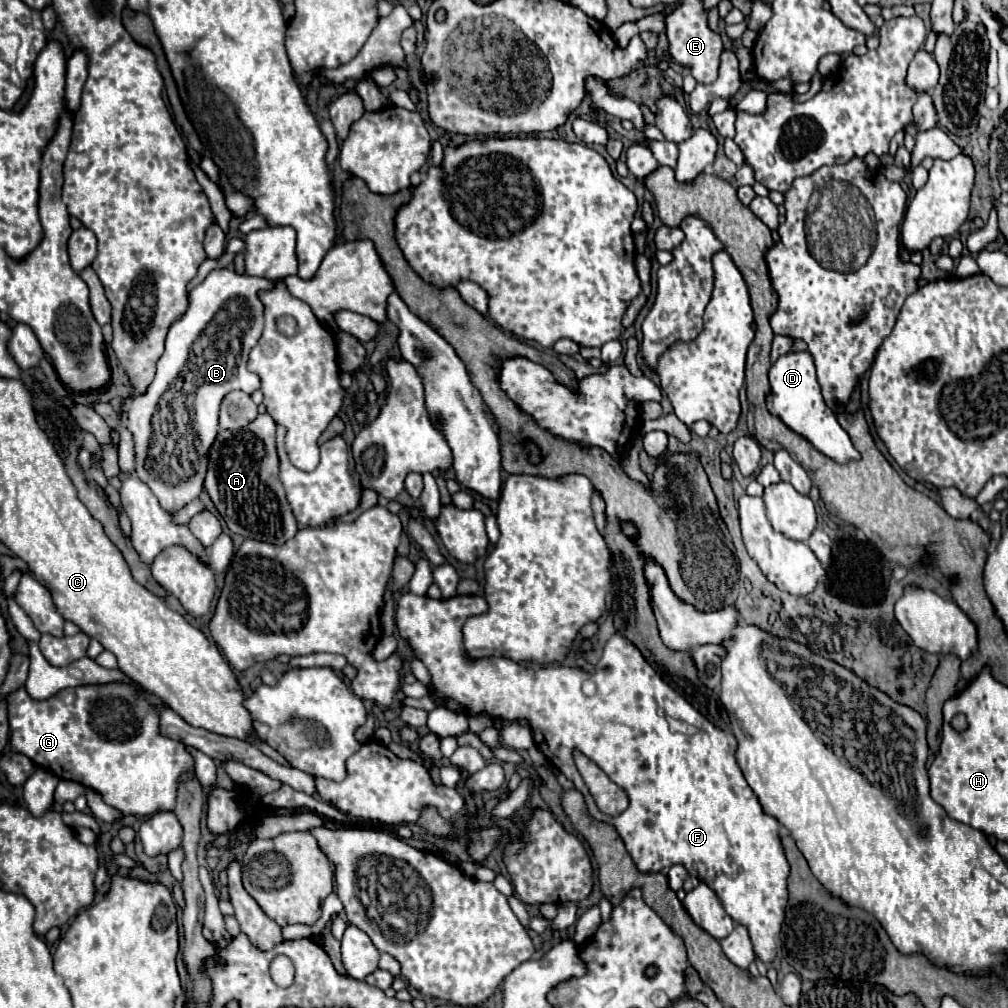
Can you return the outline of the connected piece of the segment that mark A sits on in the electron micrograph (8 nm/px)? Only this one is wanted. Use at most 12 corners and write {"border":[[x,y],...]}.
{"border":[[275,421],[219,431],[205,489],[233,533],[285,545]]}

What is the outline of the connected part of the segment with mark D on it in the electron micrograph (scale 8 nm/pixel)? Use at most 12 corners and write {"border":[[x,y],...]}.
{"border":[[811,353],[769,369],[767,409],[819,453],[861,455],[825,405]]}

